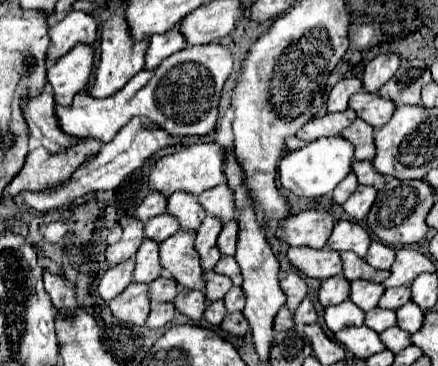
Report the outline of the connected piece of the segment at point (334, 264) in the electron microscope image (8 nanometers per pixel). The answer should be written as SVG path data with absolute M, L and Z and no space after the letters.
M297 246L297 248L289 248L287 256L289 262L307 278L325 280L343 272L341 252L335 250L327 250L327 248L311 250L309 246Z

